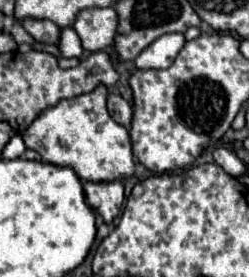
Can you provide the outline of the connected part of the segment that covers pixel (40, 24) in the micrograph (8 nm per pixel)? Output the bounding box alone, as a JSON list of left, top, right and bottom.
[21,19,59,45]

